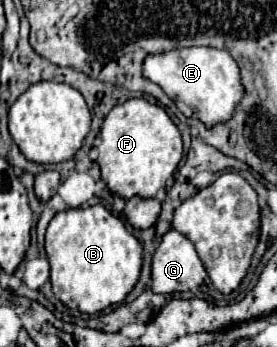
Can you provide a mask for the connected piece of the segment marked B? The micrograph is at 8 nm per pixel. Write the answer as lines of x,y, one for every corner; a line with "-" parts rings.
100,204
58,212
46,230
46,256
50,262
50,282
54,296
70,310
80,310
84,314
96,314
124,302
124,298
136,286
142,268
142,244
126,230
120,218
110,214

